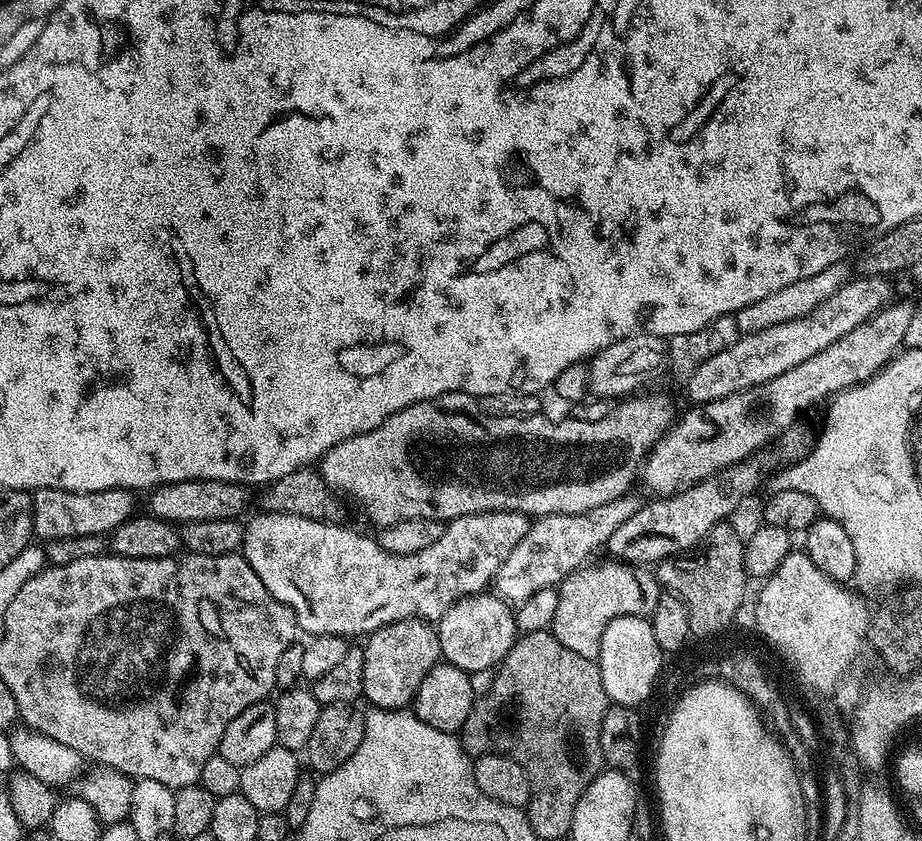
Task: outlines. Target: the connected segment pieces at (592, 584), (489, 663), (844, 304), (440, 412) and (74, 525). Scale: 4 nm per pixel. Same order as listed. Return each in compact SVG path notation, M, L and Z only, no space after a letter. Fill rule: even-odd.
M615 558L605 564L589 563L565 577L558 585L558 610L554 610L550 631L566 650L582 654L582 658L596 660L600 655L602 634L614 618L623 616L651 617L662 594L662 585L647 567L626 564Z
M487 591L474 596L463 596L438 621L440 634L440 655L447 663L469 674L495 669L506 658L514 646L516 637L516 617L500 596Z
M885 276L853 277L834 294L830 294L826 302L815 305L810 315L781 324L769 324L758 332L741 335L740 340L730 346L730 350L722 350L722 354L714 354L714 358L701 360L693 367L696 369L688 380L691 403L709 404L730 394L745 392L762 382L770 382L770 378L778 378L778 374L786 374L786 370L794 370L794 366L806 362L806 358L814 358L818 350L826 350L830 342L838 342L838 338L868 321L874 313L891 303L891 284Z
M447 392L422 402L414 402L402 410L398 410L382 426L374 426L374 430L366 430L366 434L358 434L354 438L346 438L334 445L326 455L318 461L318 471L324 485L333 493L341 492L349 496L358 507L364 511L364 516L370 523L376 524L377 529L390 526L394 522L402 522L406 518L430 518L431 520L457 520L463 516L473 516L479 512L520 512L526 517L537 518L550 514L582 514L583 511L594 509L596 506L614 502L620 496L627 496L633 491L632 483L637 483L641 475L644 462L647 460L652 448L663 438L665 432L672 427L677 419L676 404L668 396L660 392L652 392L649 396L636 394L631 398L619 401L606 418L596 422L582 421L577 418L571 420L551 420L547 414L533 416L490 417L479 409L477 397L467 396L464 392Z
M37 488L32 497L32 530L41 541L82 538L82 534L107 537L137 511L136 500L127 488L97 492L67 492L57 488Z

